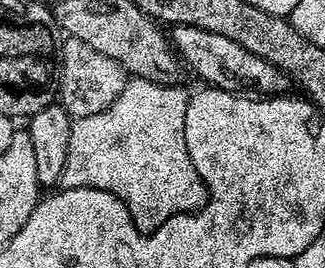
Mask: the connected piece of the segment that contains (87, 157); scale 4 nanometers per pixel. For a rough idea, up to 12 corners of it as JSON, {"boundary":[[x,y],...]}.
{"boundary":[[127,79],[77,117],[61,187],[116,194],[143,234],[198,211],[191,93]]}

